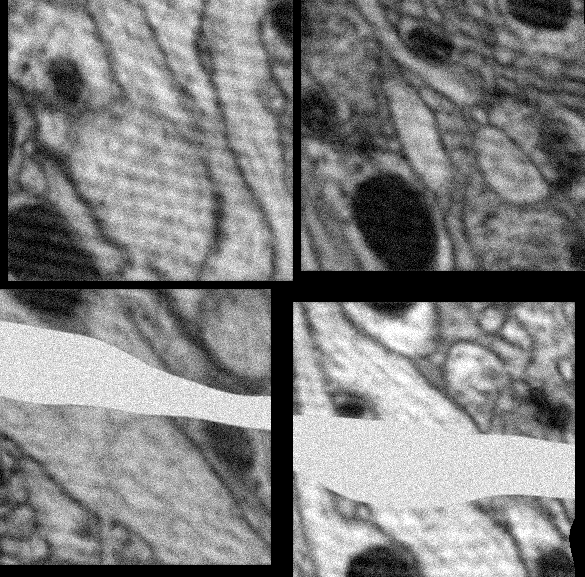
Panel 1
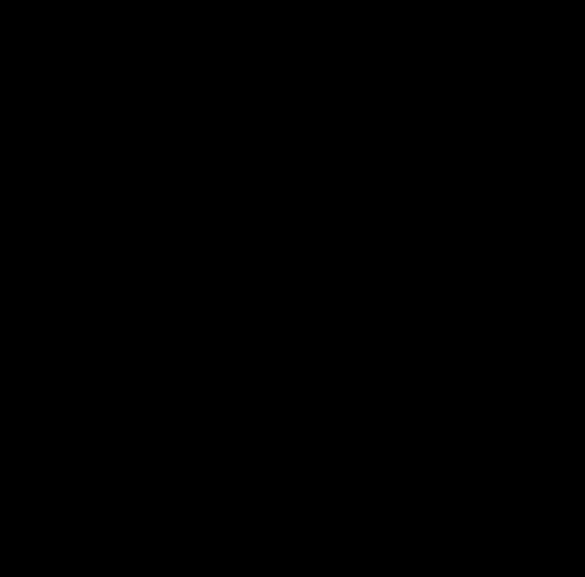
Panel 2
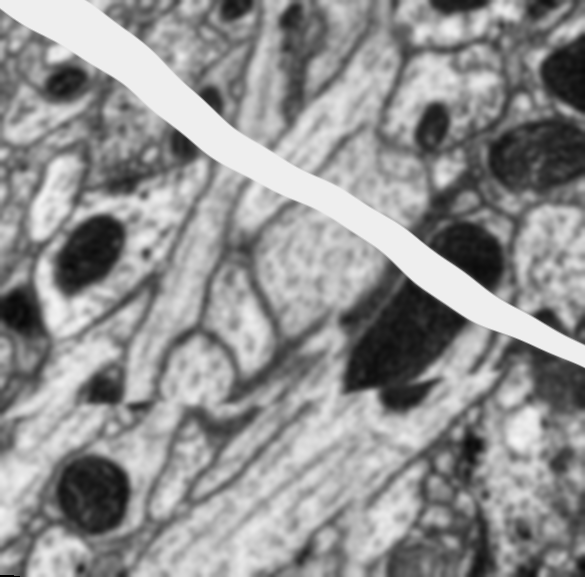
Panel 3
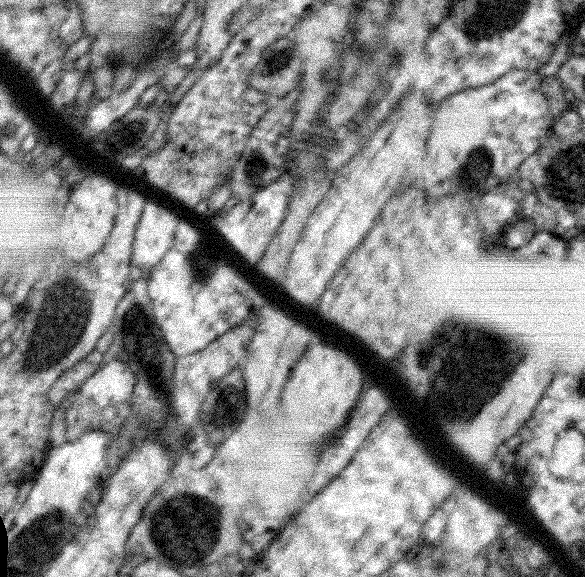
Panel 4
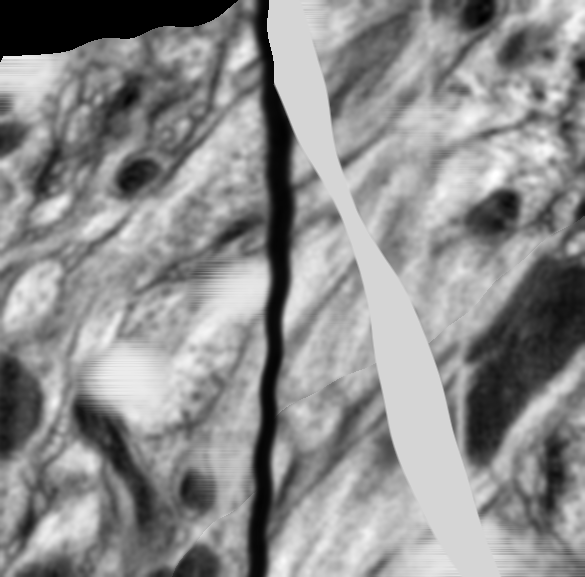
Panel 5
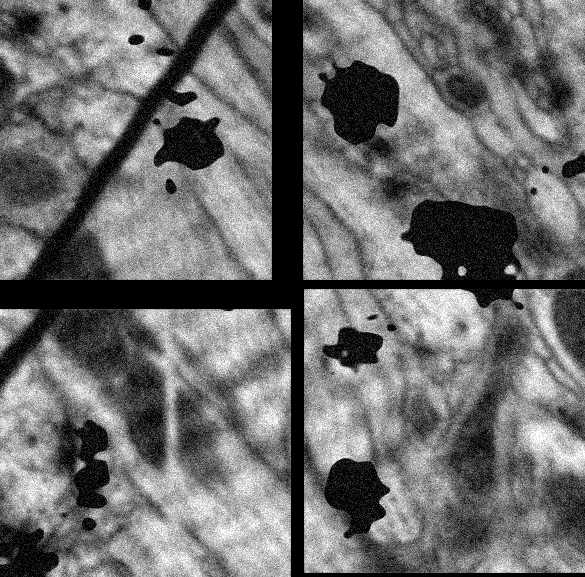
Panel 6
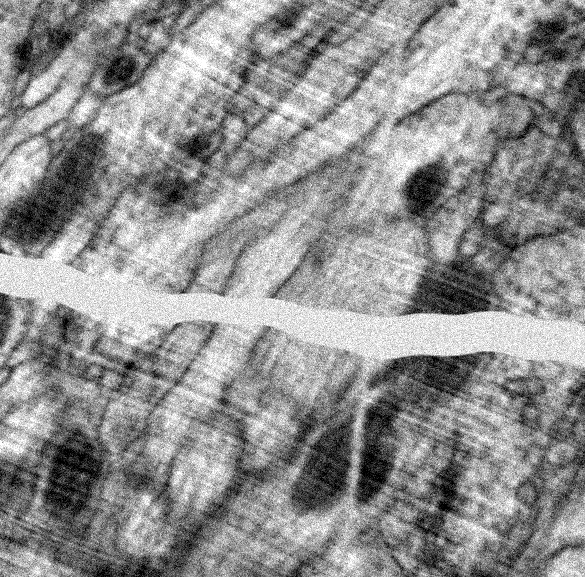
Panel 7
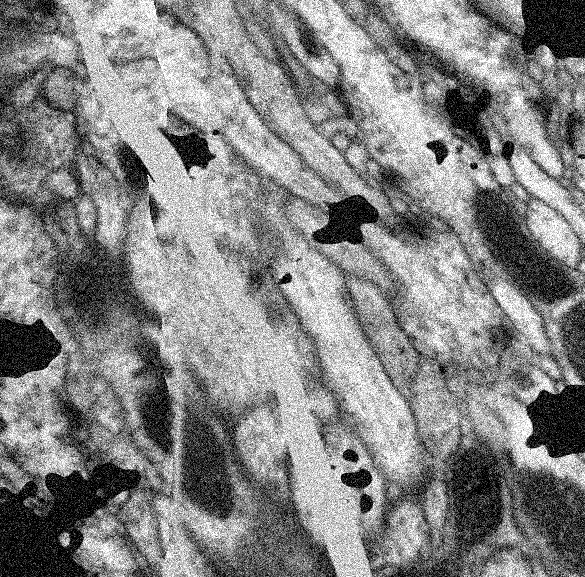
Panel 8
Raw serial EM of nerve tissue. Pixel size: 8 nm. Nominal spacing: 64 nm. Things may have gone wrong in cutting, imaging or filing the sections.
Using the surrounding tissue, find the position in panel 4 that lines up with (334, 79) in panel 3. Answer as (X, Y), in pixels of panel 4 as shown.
(373, 132)

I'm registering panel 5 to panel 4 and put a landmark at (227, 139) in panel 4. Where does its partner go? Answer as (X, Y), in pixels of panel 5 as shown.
(244, 191)

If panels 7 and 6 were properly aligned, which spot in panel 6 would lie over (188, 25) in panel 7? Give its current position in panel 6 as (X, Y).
(397, 34)

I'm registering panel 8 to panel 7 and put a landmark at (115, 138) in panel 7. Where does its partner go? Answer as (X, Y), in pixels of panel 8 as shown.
(468, 189)

